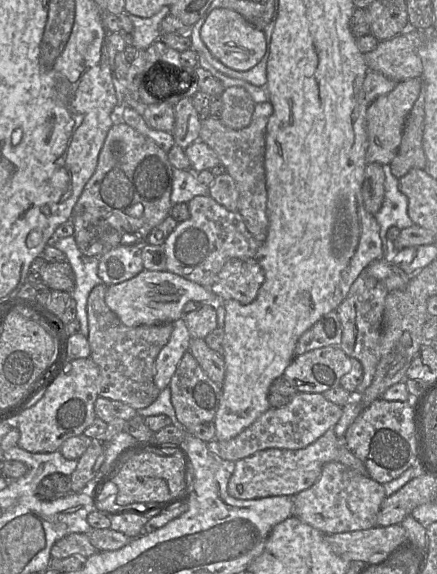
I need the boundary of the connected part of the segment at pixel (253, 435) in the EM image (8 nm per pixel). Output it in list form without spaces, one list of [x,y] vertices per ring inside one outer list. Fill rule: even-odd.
[[[298,392],[285,406],[270,407],[236,437],[227,441],[214,439],[207,443],[207,447],[219,460],[230,462],[236,462],[258,451],[271,448],[302,449],[315,442],[327,430],[334,428],[342,413],[343,407],[328,401],[320,393]]]

